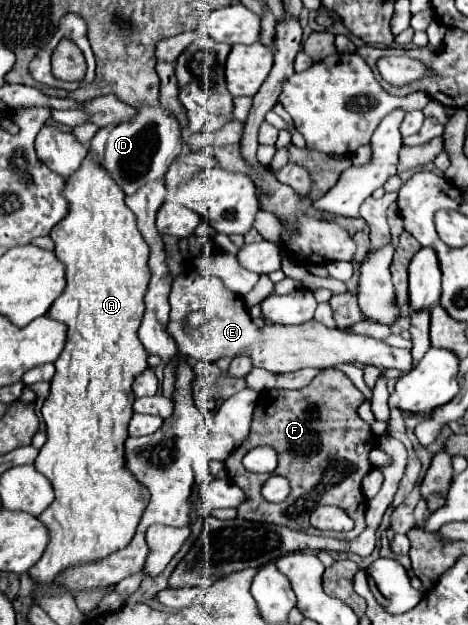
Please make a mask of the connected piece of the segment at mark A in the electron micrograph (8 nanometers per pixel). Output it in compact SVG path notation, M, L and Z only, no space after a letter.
M89 151L87 157L83 159L81 167L65 179L65 187L63 187L63 195L69 203L69 215L65 215L65 219L61 219L61 223L57 223L57 227L53 227L53 231L49 233L49 237L55 241L55 255L65 263L67 267L67 287L65 291L59 295L59 299L51 305L49 309L49 317L55 319L55 321L61 321L67 325L67 341L65 341L65 349L61 351L61 355L57 357L55 361L55 375L51 379L51 393L41 409L43 413L43 419L45 419L45 425L47 425L47 443L41 447L39 451L39 457L35 461L35 467L37 471L41 471L43 475L47 475L53 483L53 489L55 489L55 501L39 515L39 519L49 527L51 531L51 543L47 545L47 551L43 553L43 557L27 571L27 575L37 581L37 583L55 583L55 579L65 571L65 569L71 569L75 565L83 565L83 563L93 563L93 561L101 561L105 557L109 557L111 553L115 551L121 551L129 545L129 541L133 539L135 535L135 529L139 525L139 519L149 503L149 489L145 485L141 485L135 475L125 467L125 441L127 441L127 425L129 425L129 419L133 417L133 401L135 401L135 395L133 395L133 379L137 375L141 375L141 371L147 369L147 351L145 347L141 345L139 337L137 337L137 329L141 325L141 317L143 317L143 311L145 311L145 303L143 303L143 297L147 293L147 285L149 285L149 279L151 279L151 271L149 271L149 245L147 241L143 239L143 235L139 233L137 229L137 223L135 223L135 215L133 211L129 211L129 207L125 205L125 193L121 191L121 187L115 183L115 179L105 171L105 167L99 167L99 163L95 161L93 153Z

